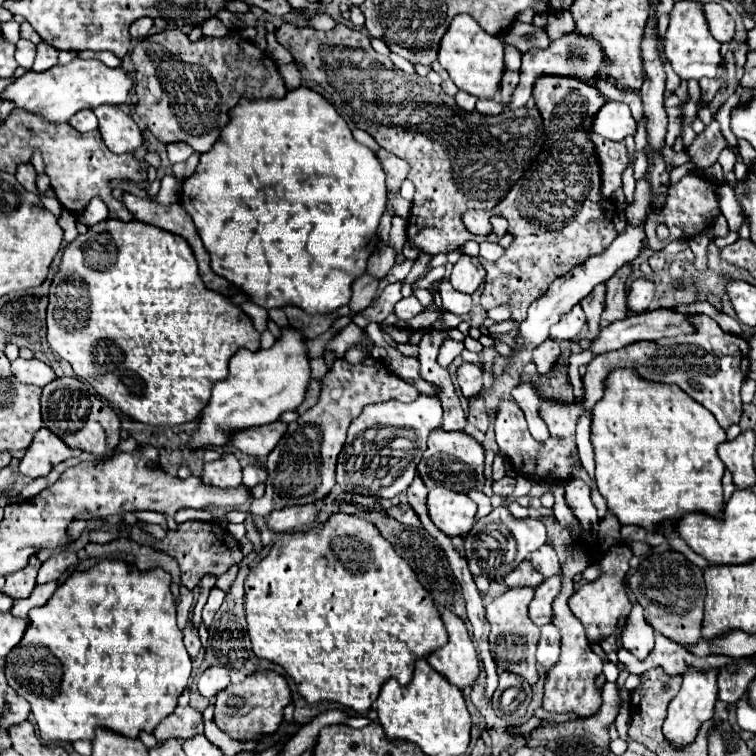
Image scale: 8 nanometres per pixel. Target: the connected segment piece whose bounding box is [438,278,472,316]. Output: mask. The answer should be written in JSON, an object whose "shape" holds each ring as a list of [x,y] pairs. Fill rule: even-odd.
{"shape":[[[444,278],[440,280],[438,284],[438,292],[440,292],[440,298],[444,302],[444,306],[448,308],[448,312],[452,314],[458,314],[458,316],[466,316],[468,310],[470,310],[470,304],[472,304],[472,298],[468,294],[460,294],[452,288],[452,284]]]}

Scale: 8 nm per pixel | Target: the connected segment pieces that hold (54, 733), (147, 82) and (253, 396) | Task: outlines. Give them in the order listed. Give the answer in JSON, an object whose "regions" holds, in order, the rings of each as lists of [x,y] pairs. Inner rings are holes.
{"regions":[[[[104,560],[96,564],[88,572],[74,572],[56,592],[54,598],[42,608],[30,610],[30,626],[22,638],[22,642],[8,654],[6,658],[6,680],[10,686],[30,702],[30,712],[34,714],[34,720],[38,724],[38,732],[46,744],[54,742],[76,742],[76,740],[94,740],[94,730],[96,728],[106,728],[116,734],[128,736],[128,738],[138,738],[138,734],[152,732],[160,720],[170,716],[176,708],[178,696],[186,690],[188,678],[190,678],[190,656],[186,652],[186,646],[182,642],[182,632],[176,626],[176,606],[174,606],[174,596],[170,592],[170,574],[164,570],[150,570],[150,572],[138,572],[138,570],[128,570],[124,562],[110,562]]],[[[164,30],[142,38],[132,52],[132,62],[136,66],[136,114],[162,144],[186,142],[200,154],[208,152],[218,140],[222,128],[228,124],[228,112],[238,104],[240,98],[268,100],[286,96],[286,86],[274,60],[270,60],[268,54],[252,42],[242,40],[236,32],[226,38],[204,36],[198,42],[190,42],[182,30]]],[[[282,330],[282,338],[268,350],[238,350],[230,358],[230,376],[212,386],[212,396],[202,408],[200,424],[188,442],[190,450],[222,448],[232,434],[254,426],[266,426],[286,410],[296,410],[310,384],[310,364],[306,346],[298,330]]]]}

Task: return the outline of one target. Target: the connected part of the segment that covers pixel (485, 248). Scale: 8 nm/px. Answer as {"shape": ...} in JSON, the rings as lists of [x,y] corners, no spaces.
{"shape":[[[482,242],[480,244],[480,256],[486,258],[486,260],[498,260],[500,256],[504,254],[504,248],[498,246],[498,244],[492,244],[492,242]]]}

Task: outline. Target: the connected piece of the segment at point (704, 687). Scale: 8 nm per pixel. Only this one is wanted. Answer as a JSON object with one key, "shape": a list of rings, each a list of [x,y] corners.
{"shape":[[[710,670],[706,674],[686,674],[680,692],[668,706],[668,716],[664,722],[664,738],[666,738],[666,742],[670,742],[672,748],[680,750],[680,748],[692,744],[696,740],[696,734],[698,734],[702,722],[706,722],[714,716],[714,704],[718,700],[716,698],[716,694],[718,694],[716,676],[718,676],[716,670]]]}

